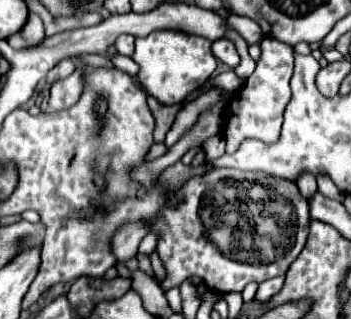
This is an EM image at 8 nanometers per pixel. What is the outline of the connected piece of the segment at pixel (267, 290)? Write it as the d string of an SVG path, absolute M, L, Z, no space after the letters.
M278 276L278 278L272 278L272 280L262 282L260 288L258 288L256 300L260 300L260 302L268 302L272 296L276 296L276 292L280 290L280 286L284 286L284 276Z

